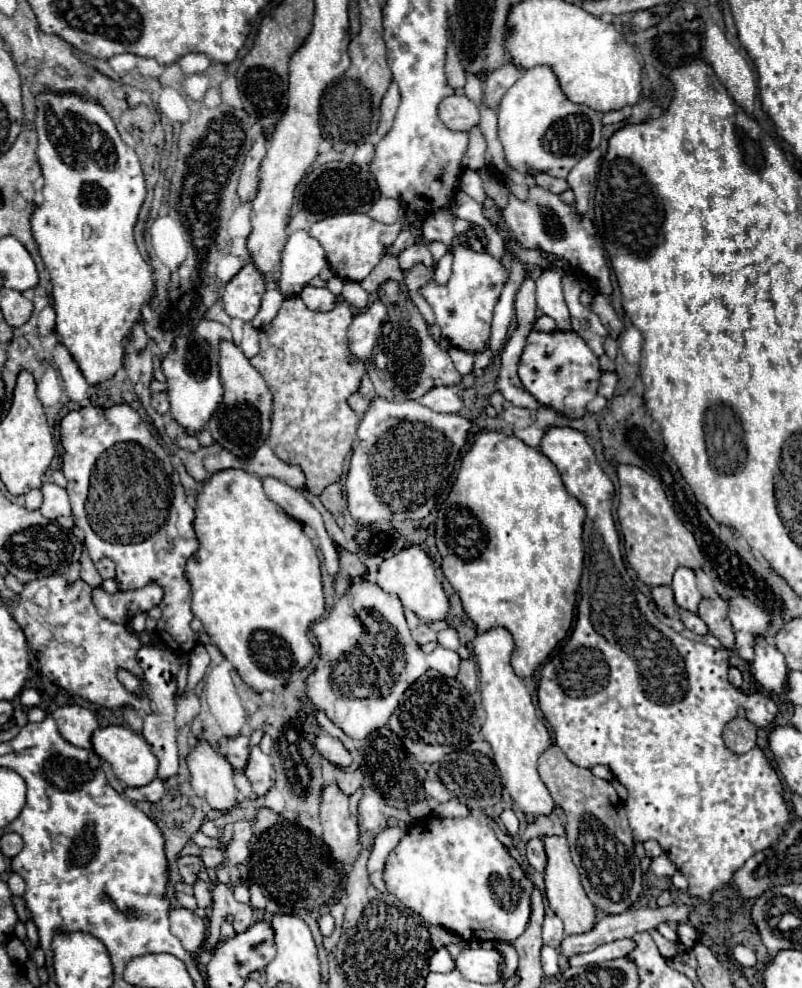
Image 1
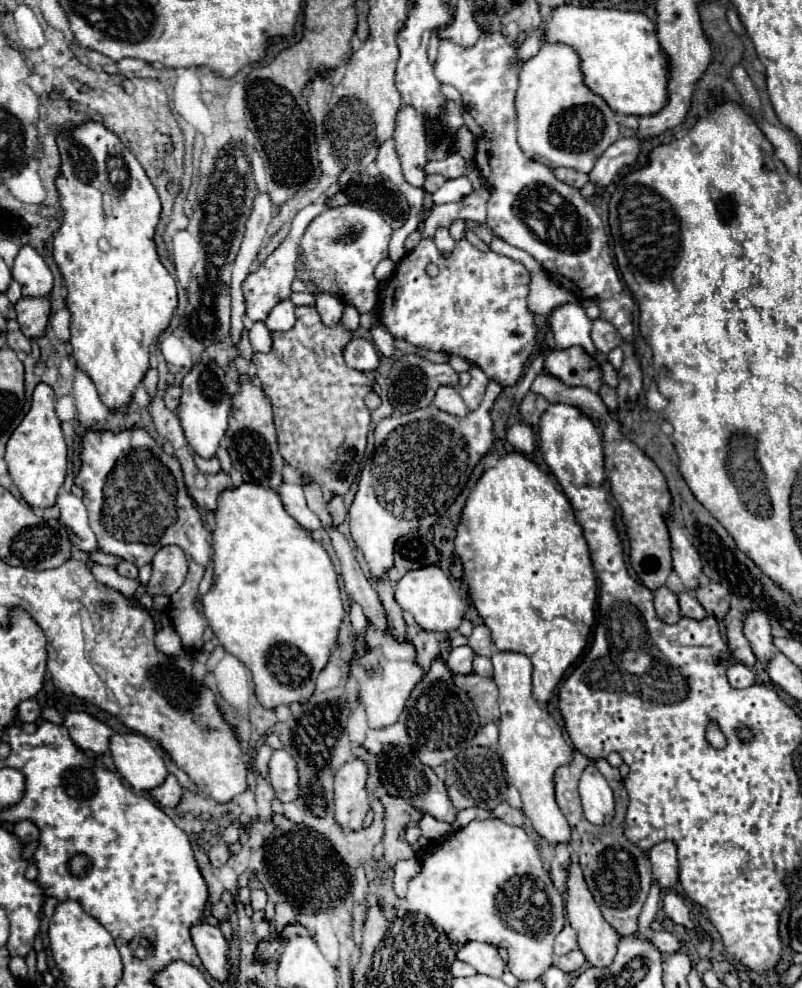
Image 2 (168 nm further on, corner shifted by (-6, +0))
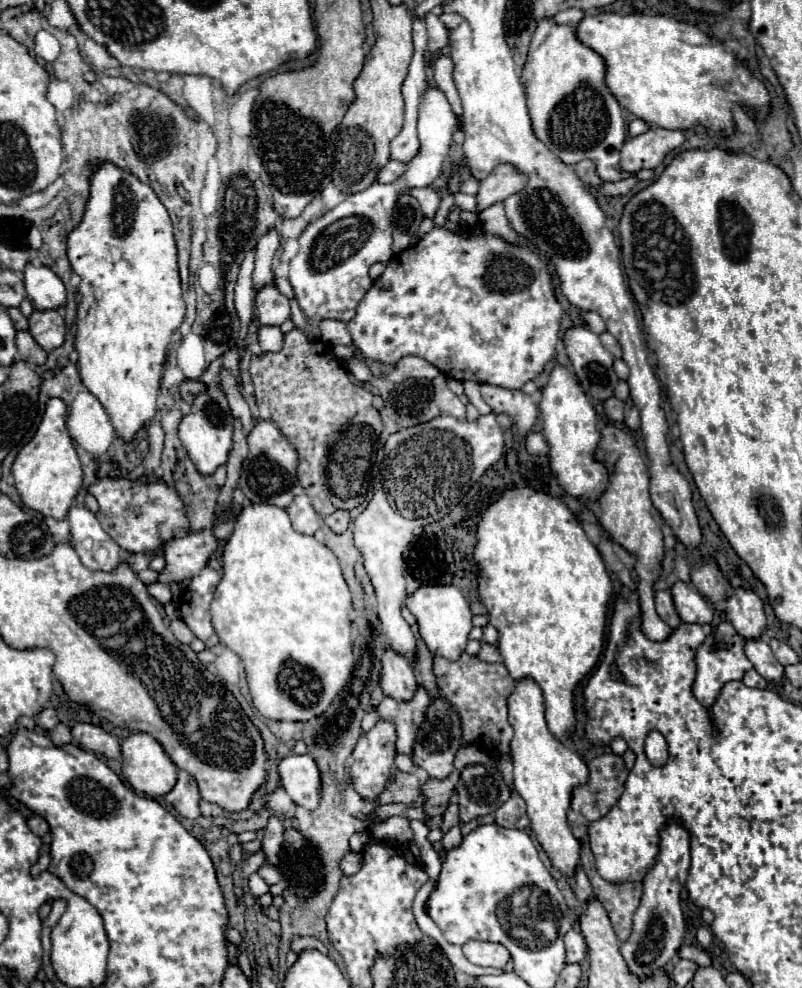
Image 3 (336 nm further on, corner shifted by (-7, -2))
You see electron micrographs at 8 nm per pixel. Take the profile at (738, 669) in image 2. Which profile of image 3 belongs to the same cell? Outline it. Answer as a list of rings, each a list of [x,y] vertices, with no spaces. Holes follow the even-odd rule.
[[[748,670],[742,678],[742,682],[748,686],[748,688],[766,688],[766,680],[756,672],[756,670]]]

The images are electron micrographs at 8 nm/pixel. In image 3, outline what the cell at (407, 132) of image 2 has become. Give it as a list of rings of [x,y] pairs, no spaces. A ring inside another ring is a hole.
[[[426,186],[426,188],[410,188],[408,190],[410,196],[414,196],[418,202],[420,202],[420,208],[424,212],[424,216],[434,216],[438,204],[440,204],[440,196],[438,196],[438,190],[432,188],[432,186]]]

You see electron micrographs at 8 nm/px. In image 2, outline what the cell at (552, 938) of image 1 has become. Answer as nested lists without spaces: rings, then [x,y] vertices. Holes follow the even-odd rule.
[[[565,924],[565,928],[555,938],[555,956],[569,954],[575,948],[577,948],[577,932],[569,924]]]

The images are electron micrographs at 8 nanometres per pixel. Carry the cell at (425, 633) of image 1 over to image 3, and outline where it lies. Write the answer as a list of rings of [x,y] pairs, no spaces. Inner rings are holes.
[[[416,686],[416,692],[410,700],[390,700],[384,698],[376,712],[368,712],[362,720],[362,730],[368,732],[372,724],[380,718],[386,722],[392,722],[396,726],[396,750],[404,754],[412,754],[412,740],[416,736],[416,728],[420,726],[420,720],[424,720],[424,708],[428,706],[430,692],[424,686]]]

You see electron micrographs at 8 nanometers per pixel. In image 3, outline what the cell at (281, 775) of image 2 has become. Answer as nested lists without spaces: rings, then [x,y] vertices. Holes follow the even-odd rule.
[[[288,754],[278,762],[278,774],[280,786],[290,794],[294,804],[306,810],[316,808],[320,798],[320,772],[316,768],[316,762],[308,754]]]

